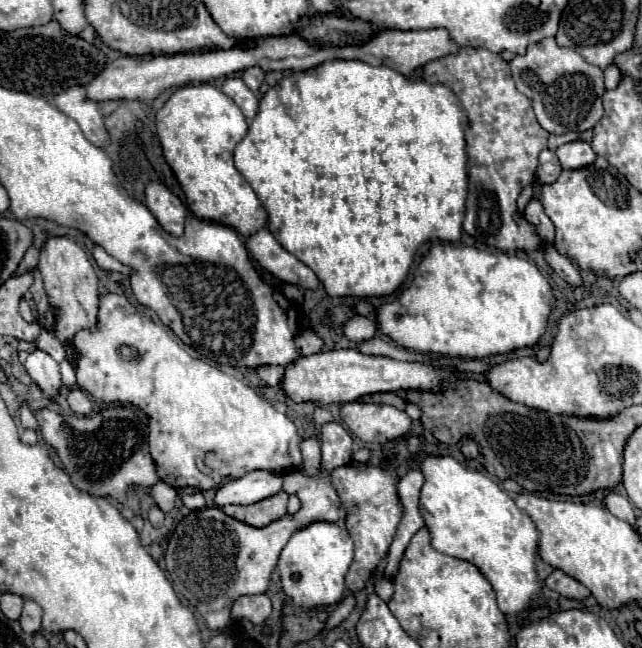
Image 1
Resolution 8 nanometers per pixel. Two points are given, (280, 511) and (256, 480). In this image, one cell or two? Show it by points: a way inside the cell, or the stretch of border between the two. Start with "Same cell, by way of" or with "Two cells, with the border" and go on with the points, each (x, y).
Two cells, with the border (221, 508), (230, 504), (252, 505), (253, 503), (264, 501), (267, 497), (277, 496), (277, 493), (283, 490)

